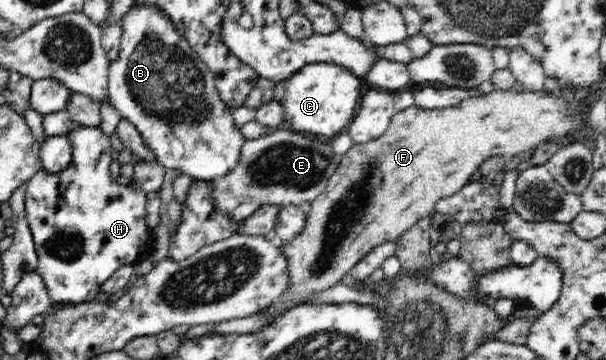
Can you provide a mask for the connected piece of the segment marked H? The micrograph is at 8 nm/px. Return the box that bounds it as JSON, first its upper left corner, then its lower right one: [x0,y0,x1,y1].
[25,125,153,304]

